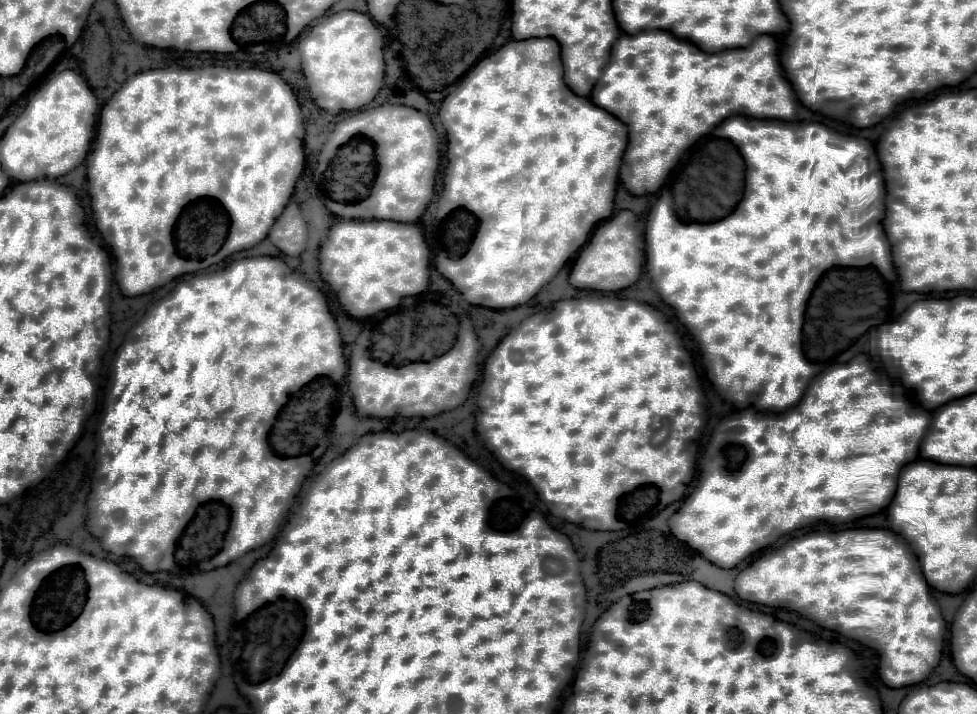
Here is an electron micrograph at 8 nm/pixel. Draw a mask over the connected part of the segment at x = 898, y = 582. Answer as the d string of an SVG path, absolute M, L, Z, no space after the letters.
M828 529L794 537L784 547L758 557L740 571L734 589L742 601L794 611L820 627L824 625L828 631L836 631L872 649L880 657L880 679L886 687L900 689L916 685L924 681L940 661L946 623L920 573L916 555L908 549L904 539L896 537L896 533L892 535L890 529Z

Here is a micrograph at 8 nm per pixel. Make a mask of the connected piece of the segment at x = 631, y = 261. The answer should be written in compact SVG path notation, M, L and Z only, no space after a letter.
M621 210L606 219L591 236L588 245L578 255L572 271L570 285L586 291L620 291L634 285L640 279L644 265L644 237L642 229L636 227L636 217L629 210Z

